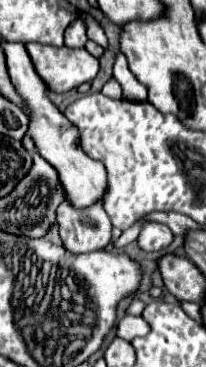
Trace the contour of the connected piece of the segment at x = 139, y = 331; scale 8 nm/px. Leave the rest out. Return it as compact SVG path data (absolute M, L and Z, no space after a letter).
M126 315L118 327L116 327L116 333L120 339L124 341L132 341L136 337L142 337L148 333L148 323L142 319L142 317L134 317L134 315Z

